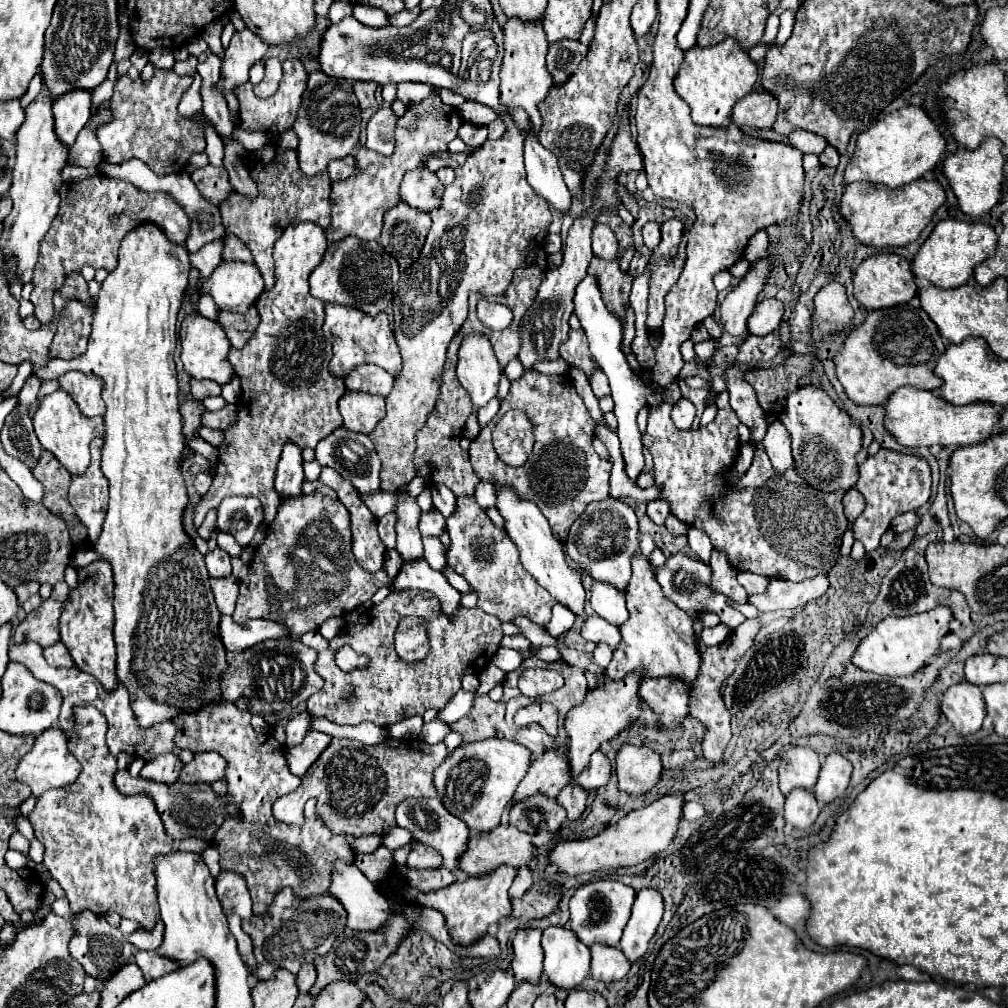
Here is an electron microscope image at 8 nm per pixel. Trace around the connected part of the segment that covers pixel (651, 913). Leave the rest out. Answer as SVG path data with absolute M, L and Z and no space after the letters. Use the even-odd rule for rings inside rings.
M650 888L640 890L636 894L632 916L620 940L620 950L632 964L646 954L648 942L654 936L660 920L662 920L662 896Z

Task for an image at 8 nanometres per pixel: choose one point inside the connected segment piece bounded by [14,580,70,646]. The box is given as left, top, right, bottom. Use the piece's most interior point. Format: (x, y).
(41, 625)

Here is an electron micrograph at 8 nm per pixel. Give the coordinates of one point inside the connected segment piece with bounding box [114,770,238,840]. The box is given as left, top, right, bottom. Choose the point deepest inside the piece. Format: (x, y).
(187, 810)

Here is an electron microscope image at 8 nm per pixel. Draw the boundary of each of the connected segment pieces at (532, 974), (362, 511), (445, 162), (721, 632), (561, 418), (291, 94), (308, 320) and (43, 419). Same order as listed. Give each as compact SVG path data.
M518 930L512 940L514 960L512 960L512 976L518 984L538 984L542 980L542 946L540 946L542 930Z
M322 468L320 482L336 490L340 502L348 508L352 518L352 552L360 568L368 572L378 572L384 566L386 546L378 536L378 520L362 502L360 492L352 486L352 482L344 480L334 468Z
M468 148L468 152L466 152L466 154L464 154L464 152L444 152L444 154L436 154L436 156L432 156L432 158L430 158L430 162L428 162L426 166L428 166L432 172L436 172L438 168L442 167L456 169L464 165L464 162L466 162L466 158L468 158L468 154L470 154L470 152L472 152L472 150Z
M718 624L714 628L704 628L700 632L700 640L704 646L716 646L728 638L728 632L730 632L730 628L726 624Z
M524 372L512 382L510 394L496 416L496 424L510 408L524 410L528 418L536 422L536 446L528 462L522 468L510 468L498 458L492 440L474 438L470 446L470 462L474 472L484 482L492 482L498 488L512 488L522 500L532 500L548 518L554 536L564 542L568 538L568 528L580 518L584 508L590 502L610 496L608 478L612 464L602 460L590 446L594 438L594 420L588 416L588 408L572 388L572 380L568 380L568 376Z
M292 58L282 62L282 70L284 70L284 76L280 80L280 88L270 98L258 98L254 94L250 82L242 84L236 90L236 96L240 100L240 120L242 120L240 128L242 130L248 130L248 132L270 132L270 128L276 126L278 132L286 132L286 130L292 128L292 124L296 120L296 114L298 114L298 108L300 108L300 102L302 102L302 94L306 90L308 72L304 70L300 60L292 60Z
M300 222L282 232L282 236L274 244L274 262L276 262L276 284L270 292L264 292L256 302L260 312L260 326L256 328L252 340L240 350L230 348L228 360L234 366L236 374L242 380L242 396L236 404L238 420L232 428L228 428L224 444L218 446L218 468L214 474L212 488L202 502L194 508L196 526L202 524L206 512L210 508L218 508L226 496L256 496L264 508L264 524L270 524L278 512L280 496L274 490L276 466L280 462L280 454L286 442L296 444L298 448L316 448L316 444L334 432L334 428L342 426L342 416L338 412L338 400L344 396L346 386L342 378L334 378L328 372L328 362L332 358L332 346L326 344L322 334L324 324L324 302L316 300L310 294L308 276L324 258L322 254L328 250L328 238L324 236L324 228L312 222Z
M62 388L44 396L34 414L34 432L44 450L50 450L70 474L84 474L90 464L90 442L96 436L104 436L104 420L90 420L80 410L78 404Z

